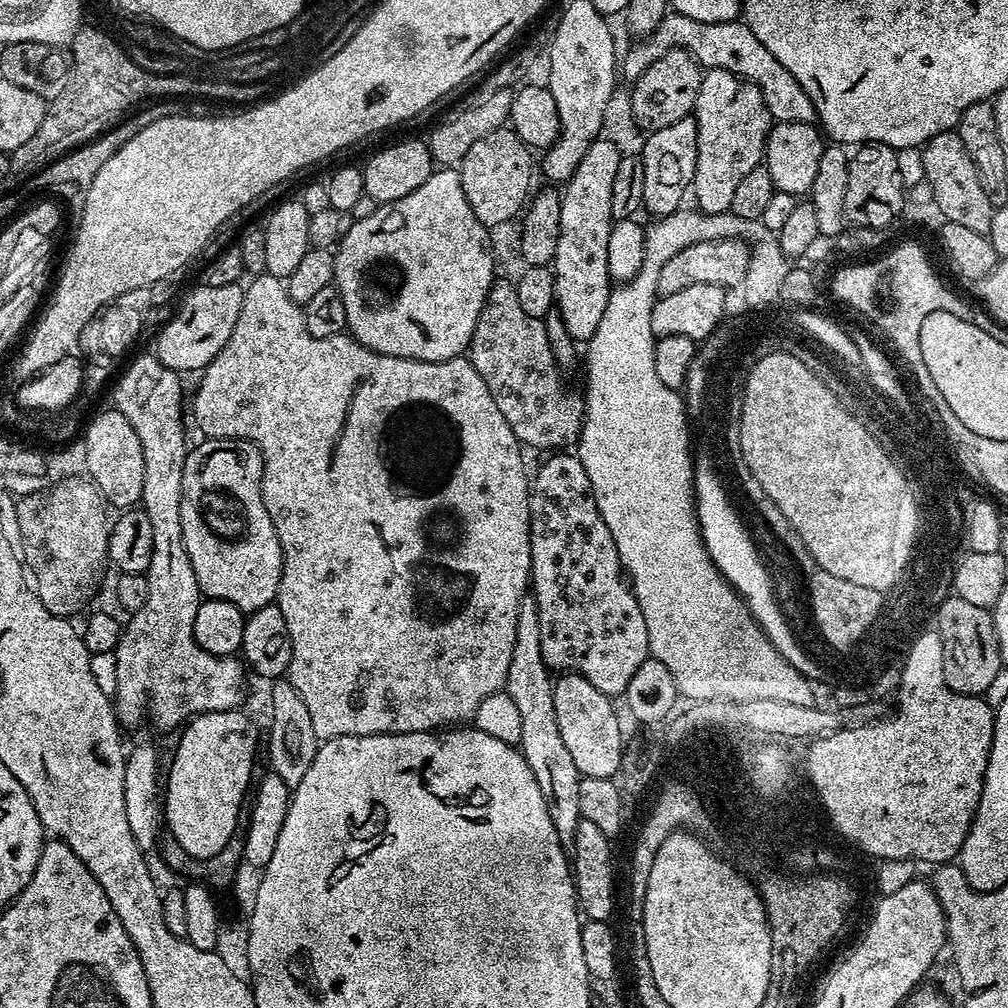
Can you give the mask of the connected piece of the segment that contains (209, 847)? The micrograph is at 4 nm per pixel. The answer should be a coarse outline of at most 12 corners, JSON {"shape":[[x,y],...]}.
{"shape":[[243,711],[183,725],[162,816],[186,854],[217,856],[253,783]]}

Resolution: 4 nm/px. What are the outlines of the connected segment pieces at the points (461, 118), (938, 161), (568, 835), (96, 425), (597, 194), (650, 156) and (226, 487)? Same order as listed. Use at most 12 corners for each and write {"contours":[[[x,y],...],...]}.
{"contours":[[[496,68],[428,137],[456,166],[510,119],[516,88]],[[959,131],[923,145],[947,223],[987,235],[994,206]],[[536,598],[518,610],[506,691],[560,843],[581,819],[581,774],[558,734]],[[100,412],[87,479],[113,509],[142,501],[146,462],[134,426]],[[592,141],[563,185],[555,307],[587,342],[614,291],[622,152]],[[692,116],[651,129],[642,144],[643,207],[685,203],[697,158]],[[201,439],[182,474],[182,538],[201,593],[273,603],[282,546],[262,454]]]}

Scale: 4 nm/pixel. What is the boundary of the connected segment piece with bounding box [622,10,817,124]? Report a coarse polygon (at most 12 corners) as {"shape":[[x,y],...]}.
{"shape":[[669,11],[622,56],[634,82],[684,48],[705,68],[757,84],[776,122],[816,124],[798,78],[739,19]]}

